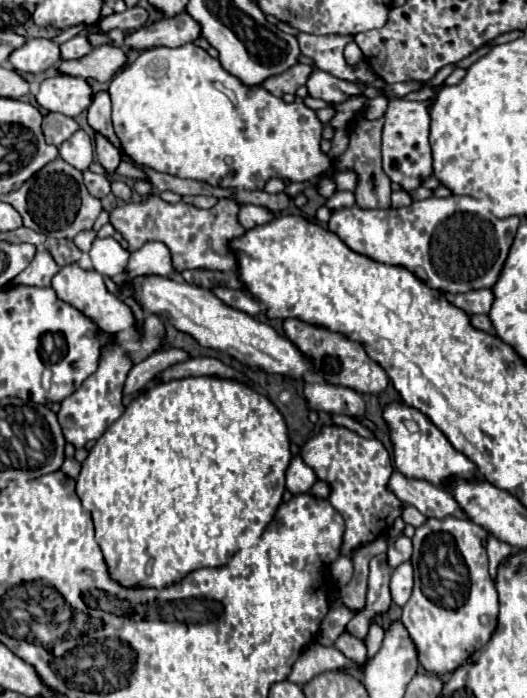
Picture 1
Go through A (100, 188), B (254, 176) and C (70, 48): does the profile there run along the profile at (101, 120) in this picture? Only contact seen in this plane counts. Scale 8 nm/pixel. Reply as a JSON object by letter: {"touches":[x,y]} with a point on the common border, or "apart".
{"A":"apart","B":{"touches":[111,121]},"C":"apart"}

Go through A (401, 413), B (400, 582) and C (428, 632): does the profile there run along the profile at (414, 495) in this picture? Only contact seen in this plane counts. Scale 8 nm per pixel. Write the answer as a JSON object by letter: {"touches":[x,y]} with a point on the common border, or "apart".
{"A":{"touches":[417,478]},"B":"apart","C":{"touches":[447,515]}}

